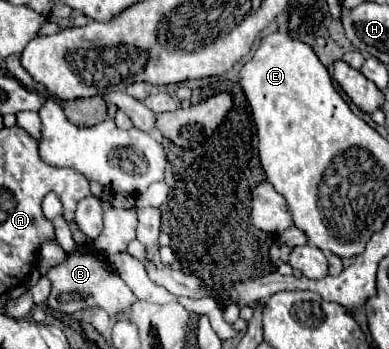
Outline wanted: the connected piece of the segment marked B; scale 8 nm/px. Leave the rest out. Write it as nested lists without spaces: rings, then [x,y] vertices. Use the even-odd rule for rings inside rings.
[[[75,245],[75,249],[67,253],[61,263],[49,267],[45,277],[51,281],[51,293],[47,297],[47,305],[61,313],[77,313],[91,307],[99,307],[107,311],[109,317],[117,317],[129,313],[131,305],[137,301],[127,283],[109,267],[105,255],[101,255],[95,249]]]

